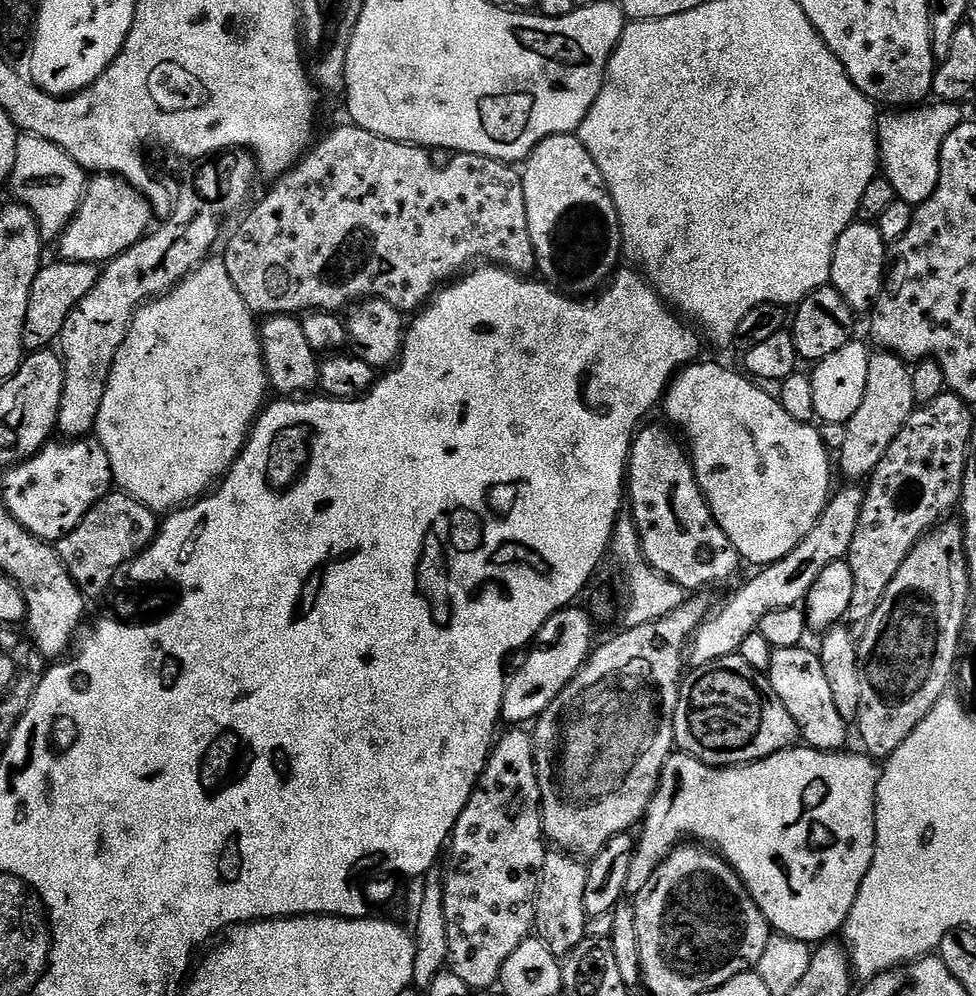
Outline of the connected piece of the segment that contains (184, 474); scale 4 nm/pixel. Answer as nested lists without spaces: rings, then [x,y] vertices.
[[[209,258],[163,296],[150,300],[136,309],[132,325],[128,328],[126,338],[114,358],[106,394],[102,394],[102,406],[98,410],[94,436],[106,450],[106,458],[110,458],[110,470],[115,487],[130,498],[142,502],[142,506],[146,506],[152,512],[168,514],[199,500],[213,485],[223,480],[232,471],[234,462],[240,456],[240,451],[243,450],[244,443],[248,440],[248,433],[251,432],[252,425],[255,424],[257,416],[265,407],[269,396],[270,385],[260,349],[257,317],[246,306],[246,302],[242,302],[242,294],[234,290],[234,282],[230,282],[230,274],[226,274],[223,259]]]

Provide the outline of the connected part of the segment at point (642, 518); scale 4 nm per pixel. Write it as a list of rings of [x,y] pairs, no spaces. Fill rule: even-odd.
[[[664,428],[637,431],[628,454],[626,500],[640,535],[644,562],[685,590],[708,590],[704,588],[726,583],[742,561],[698,486],[689,453]]]

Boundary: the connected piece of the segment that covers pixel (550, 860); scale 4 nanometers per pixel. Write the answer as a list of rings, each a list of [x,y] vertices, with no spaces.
[[[563,850],[544,853],[542,870],[536,878],[535,939],[542,941],[557,958],[568,956],[589,935],[590,918],[586,914],[584,891],[588,864]]]

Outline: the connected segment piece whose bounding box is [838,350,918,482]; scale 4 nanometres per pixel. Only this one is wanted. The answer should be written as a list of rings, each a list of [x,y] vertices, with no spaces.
[[[873,351],[868,358],[866,394],[862,398],[862,406],[854,410],[854,418],[850,418],[843,429],[845,432],[844,441],[840,444],[839,471],[841,468],[852,482],[860,482],[871,476],[878,462],[882,462],[882,454],[890,450],[890,442],[898,438],[902,426],[906,426],[917,407],[912,368],[892,352]]]

